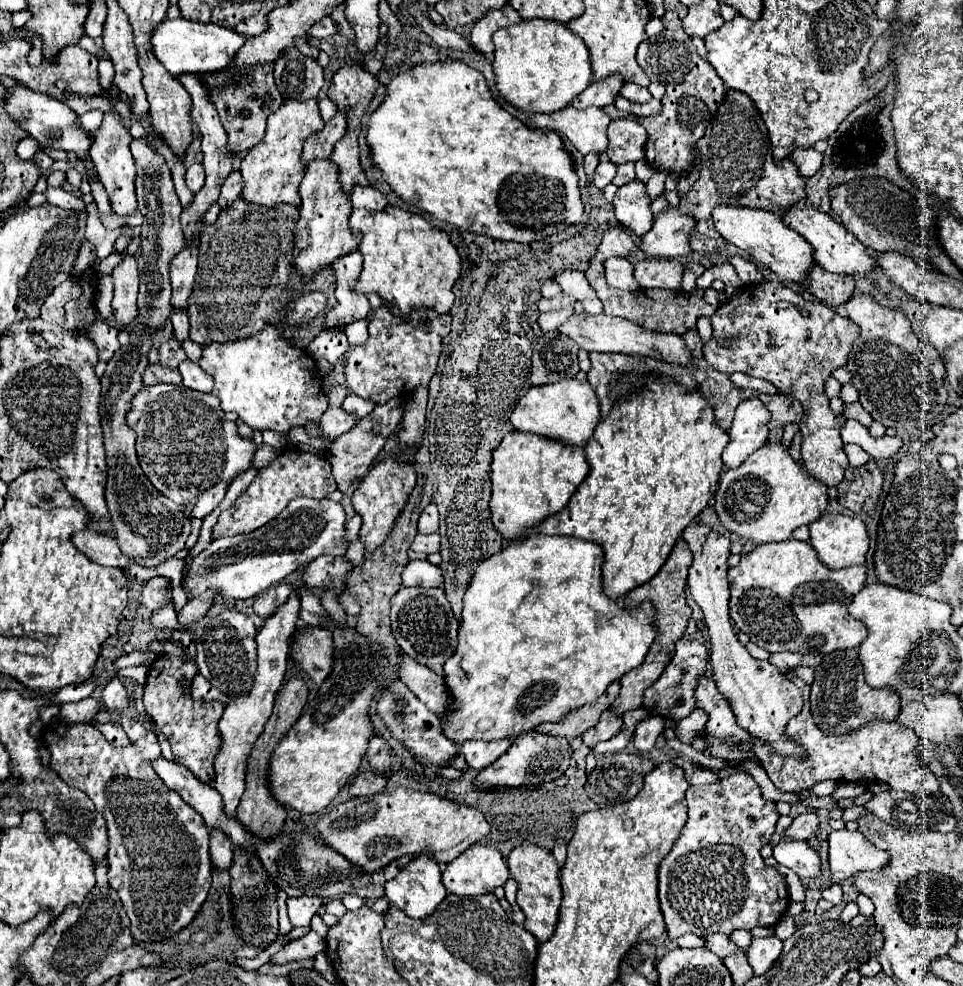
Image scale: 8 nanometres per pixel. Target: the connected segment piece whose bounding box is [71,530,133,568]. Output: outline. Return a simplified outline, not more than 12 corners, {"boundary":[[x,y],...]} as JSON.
{"boundary":[[81,530],[71,536],[73,546],[101,566],[127,568],[109,534]]}

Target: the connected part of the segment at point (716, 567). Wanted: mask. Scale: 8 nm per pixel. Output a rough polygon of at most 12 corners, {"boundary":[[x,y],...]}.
{"boundary":[[691,522],[689,590],[711,666],[739,726],[785,758],[803,708],[779,668],[755,660],[729,620],[731,542]]}

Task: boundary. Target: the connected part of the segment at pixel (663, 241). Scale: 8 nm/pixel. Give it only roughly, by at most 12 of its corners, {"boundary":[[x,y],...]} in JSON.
{"boundary":[[679,208],[655,216],[639,248],[647,258],[689,256],[695,222]]}

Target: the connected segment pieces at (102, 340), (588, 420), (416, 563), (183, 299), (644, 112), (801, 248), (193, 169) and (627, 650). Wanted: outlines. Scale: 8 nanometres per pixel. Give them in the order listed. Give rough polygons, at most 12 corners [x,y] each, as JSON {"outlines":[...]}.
{"outlines":[[[95,320],[87,336],[99,348],[99,360],[109,362],[119,350],[117,328]],[[587,380],[531,386],[511,424],[585,444],[599,424]],[[413,560],[403,570],[403,586],[441,588],[441,568]],[[197,246],[171,262],[171,304],[187,310],[197,272]],[[651,100],[641,108],[631,108],[629,112],[645,118],[657,116],[661,112],[659,100]],[[717,206],[717,232],[781,280],[805,284],[811,244],[779,214]],[[203,166],[187,168],[185,182],[193,192],[203,186]],[[595,542],[487,558],[443,664],[455,744],[565,716],[655,628]]]}

